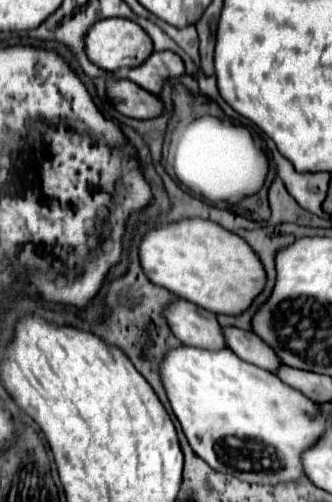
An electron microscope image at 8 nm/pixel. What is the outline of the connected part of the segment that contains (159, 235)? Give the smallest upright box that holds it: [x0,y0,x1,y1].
[138,217,266,315]

